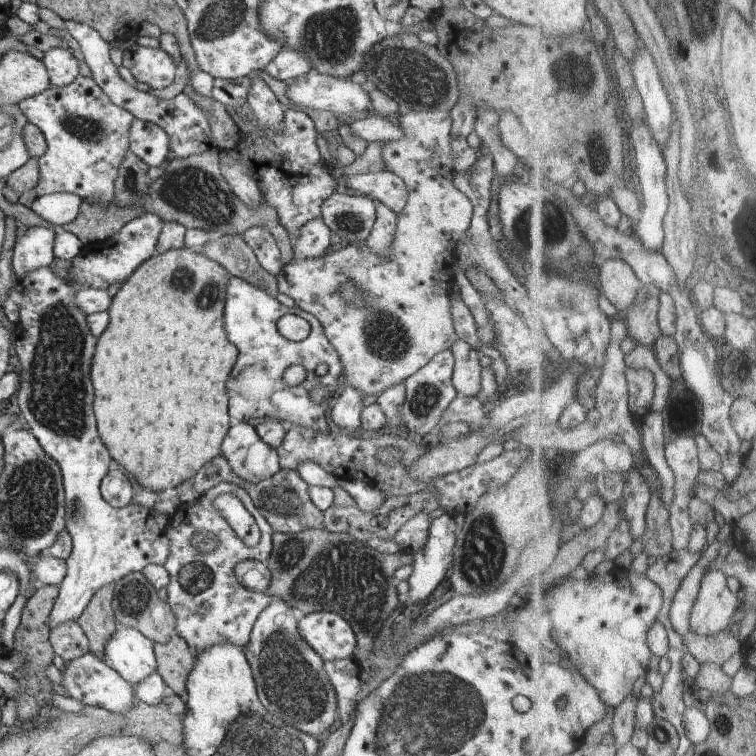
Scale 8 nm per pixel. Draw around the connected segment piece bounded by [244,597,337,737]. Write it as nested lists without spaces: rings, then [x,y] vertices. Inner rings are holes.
[[[273,597],[258,616],[244,652],[254,672],[258,698],[266,710],[288,726],[317,737],[336,722],[337,696],[324,670],[324,658],[300,637],[298,618],[290,604]]]

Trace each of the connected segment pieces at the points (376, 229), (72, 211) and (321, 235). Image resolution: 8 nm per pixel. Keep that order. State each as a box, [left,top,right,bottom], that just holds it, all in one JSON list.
[[364,198,397,258],[31,192,82,227],[292,218,331,258]]

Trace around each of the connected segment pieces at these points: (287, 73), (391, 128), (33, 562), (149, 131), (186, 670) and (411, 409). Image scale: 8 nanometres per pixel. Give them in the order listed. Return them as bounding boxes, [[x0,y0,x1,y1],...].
[[262,48,311,82],[349,115,404,144],[24,553,67,587],[129,118,171,167],[153,634,195,703],[400,350,458,438]]

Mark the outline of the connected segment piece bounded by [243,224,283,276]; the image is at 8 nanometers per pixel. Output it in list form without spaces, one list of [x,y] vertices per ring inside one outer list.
[[[262,224],[249,229],[243,235],[244,241],[254,251],[260,266],[272,275],[278,275],[282,271],[283,264],[273,235]]]

